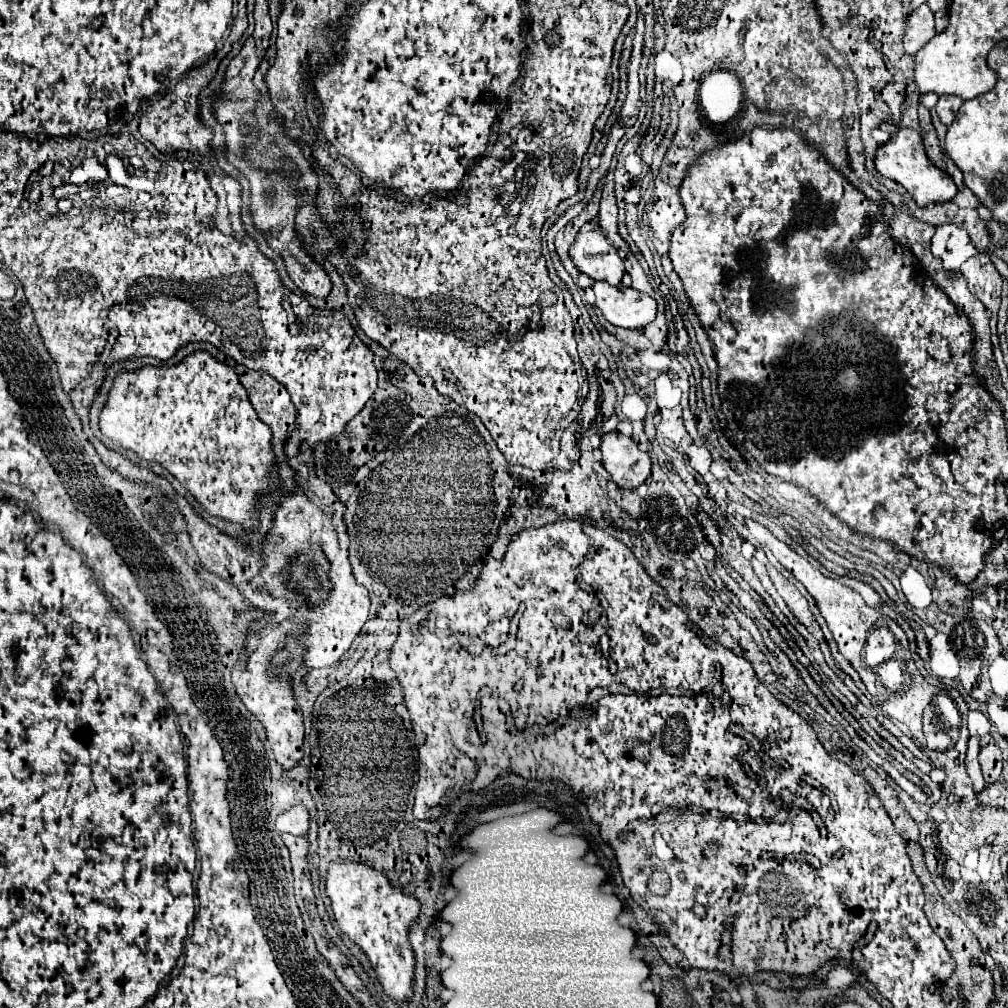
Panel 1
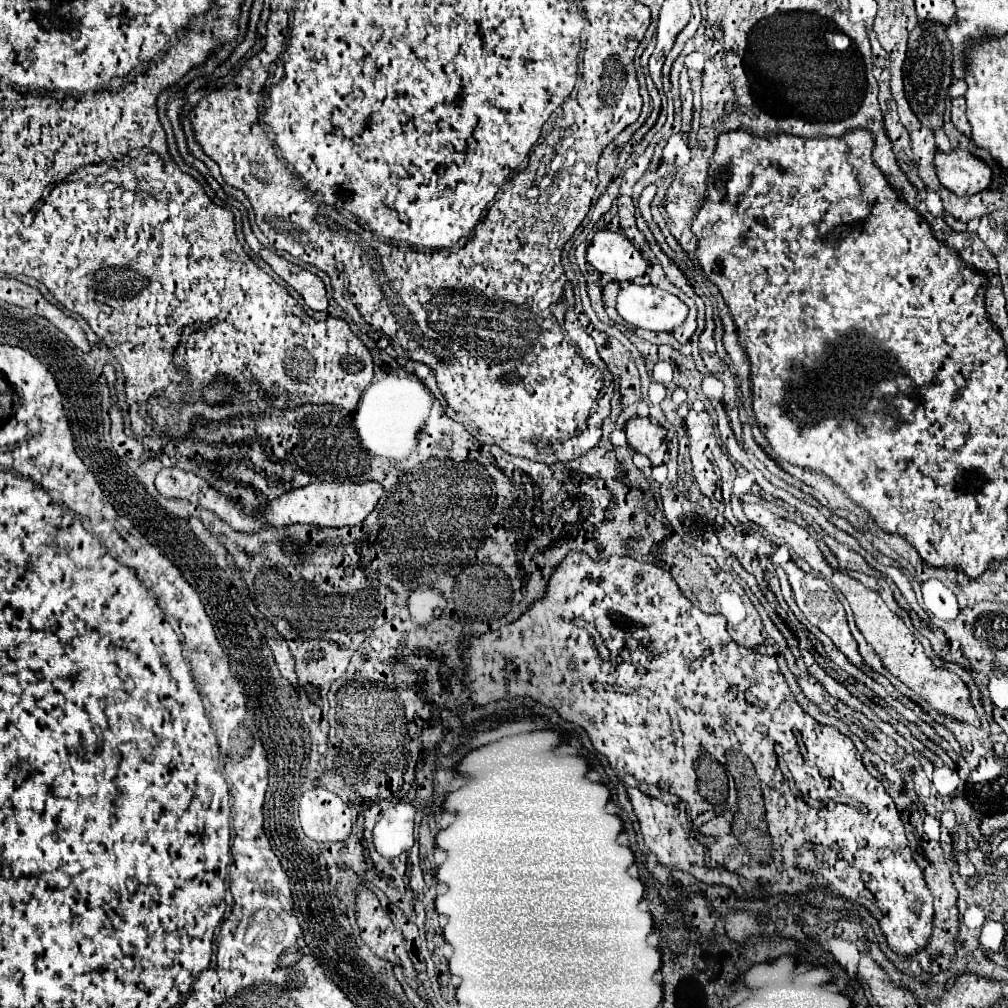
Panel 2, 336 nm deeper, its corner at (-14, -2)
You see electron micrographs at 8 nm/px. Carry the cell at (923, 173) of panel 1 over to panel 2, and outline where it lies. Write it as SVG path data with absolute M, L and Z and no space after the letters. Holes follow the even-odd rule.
M956 149L950 153L936 153L934 159L940 183L958 197L976 195L992 185L992 169L970 151Z

